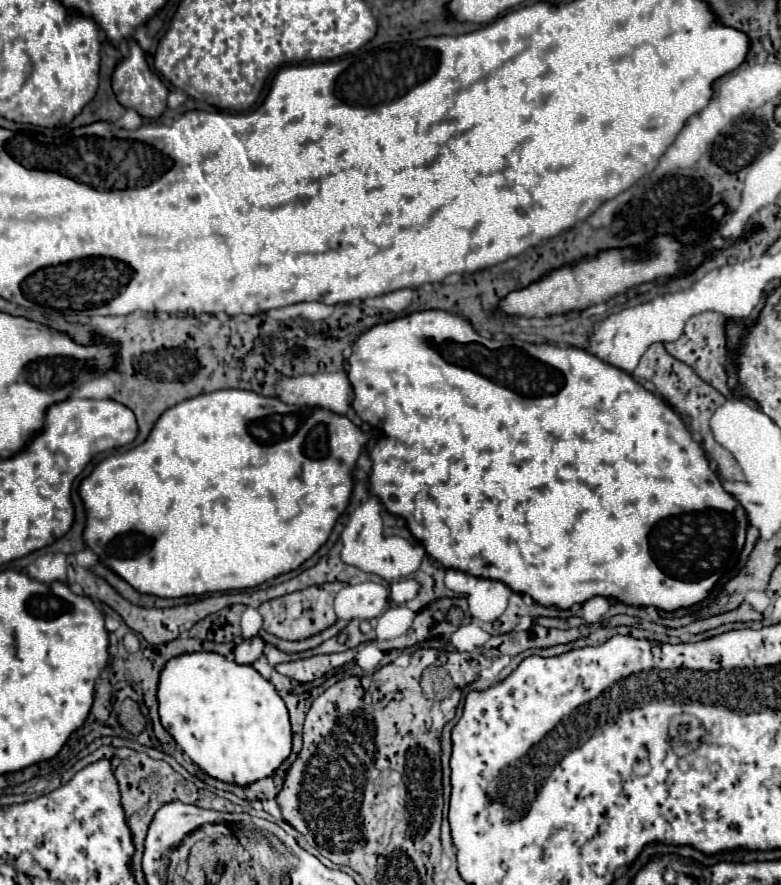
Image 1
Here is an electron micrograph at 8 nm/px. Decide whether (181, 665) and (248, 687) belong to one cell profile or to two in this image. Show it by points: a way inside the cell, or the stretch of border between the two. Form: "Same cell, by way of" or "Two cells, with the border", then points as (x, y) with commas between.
Same cell, by way of (215, 688)

